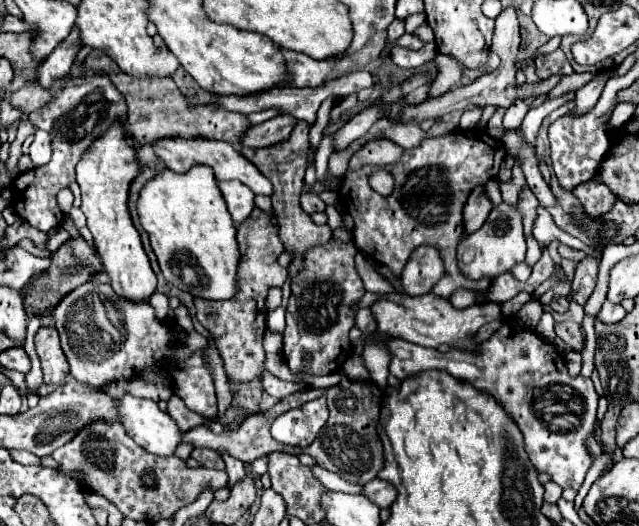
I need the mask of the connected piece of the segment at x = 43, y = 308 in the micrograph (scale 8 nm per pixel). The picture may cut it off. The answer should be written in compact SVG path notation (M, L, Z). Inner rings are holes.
M81 236L79 238L71 238L57 252L53 252L51 266L41 276L41 282L37 282L37 286L33 288L33 294L29 294L29 298L25 298L25 310L27 310L27 314L29 316L33 316L33 314L51 314L53 306L57 306L57 302L69 290L77 288L79 284L89 282L91 276L95 272L99 272L99 270L103 270L103 266L101 266L101 260L95 256L95 250Z

